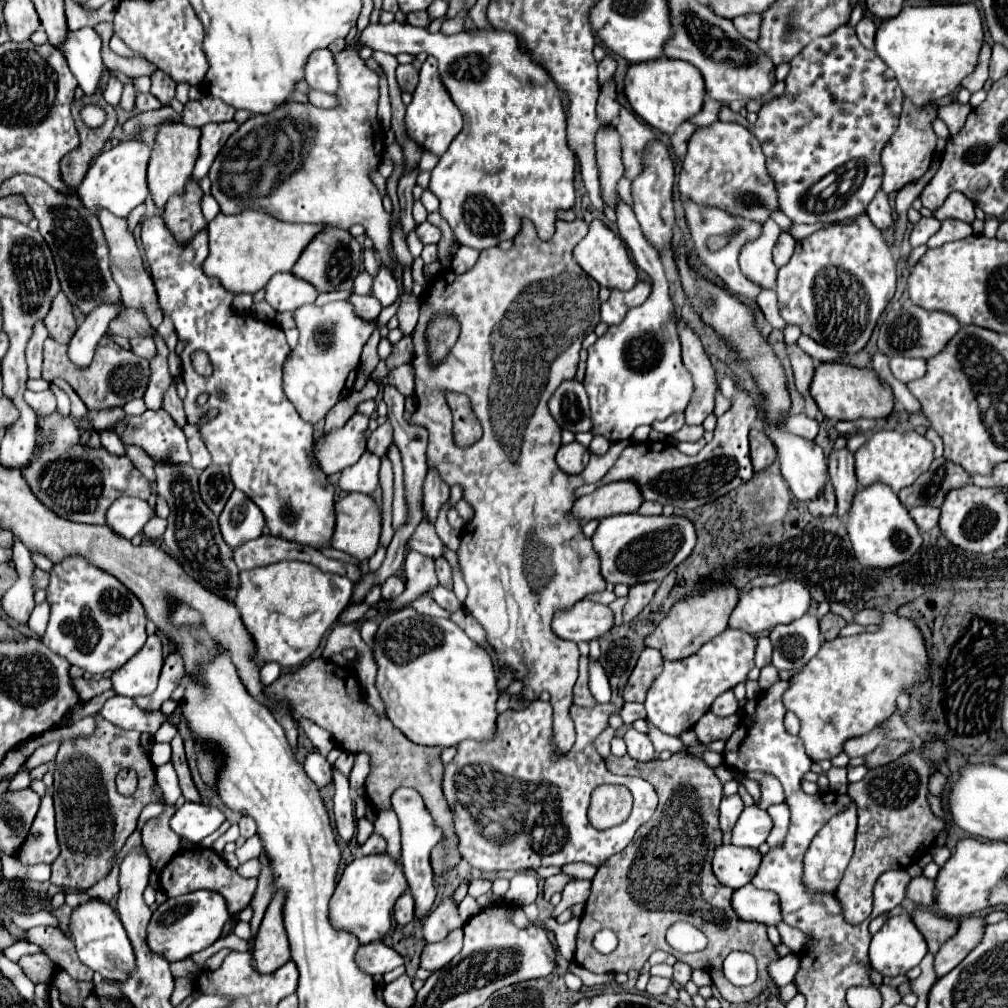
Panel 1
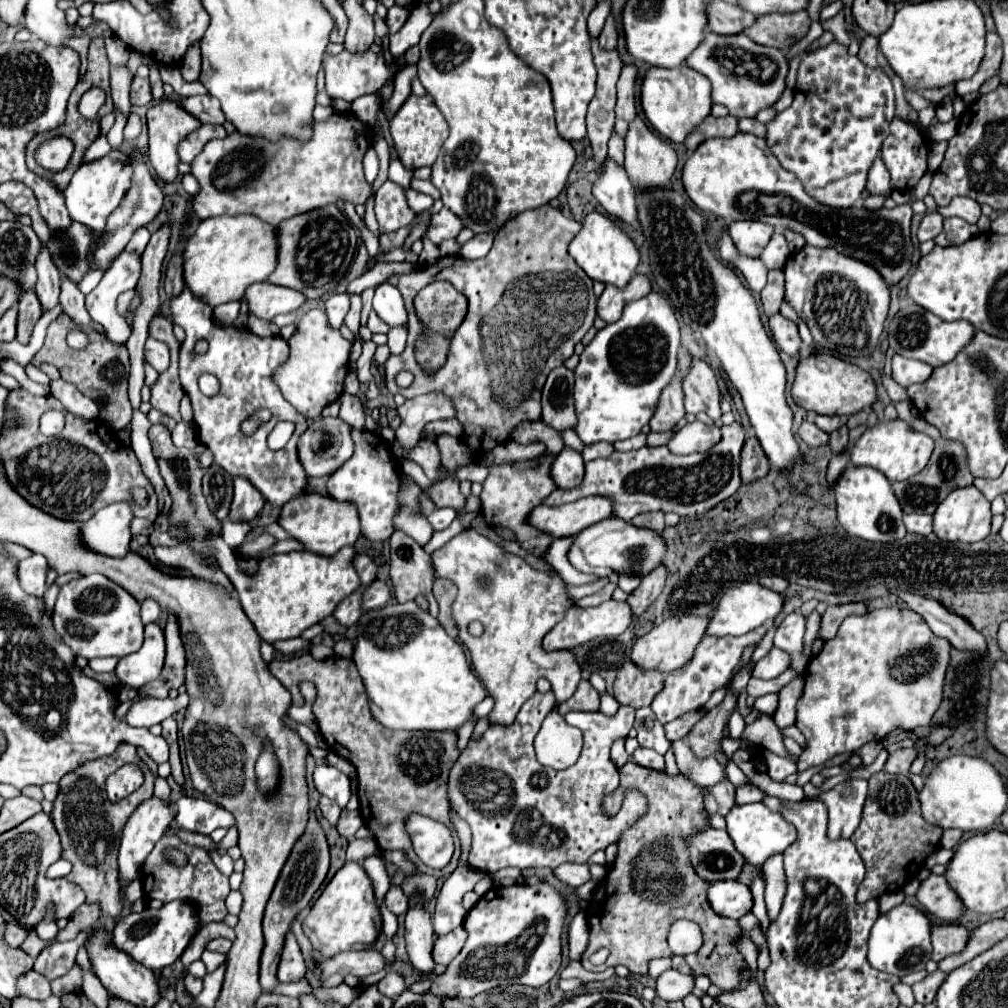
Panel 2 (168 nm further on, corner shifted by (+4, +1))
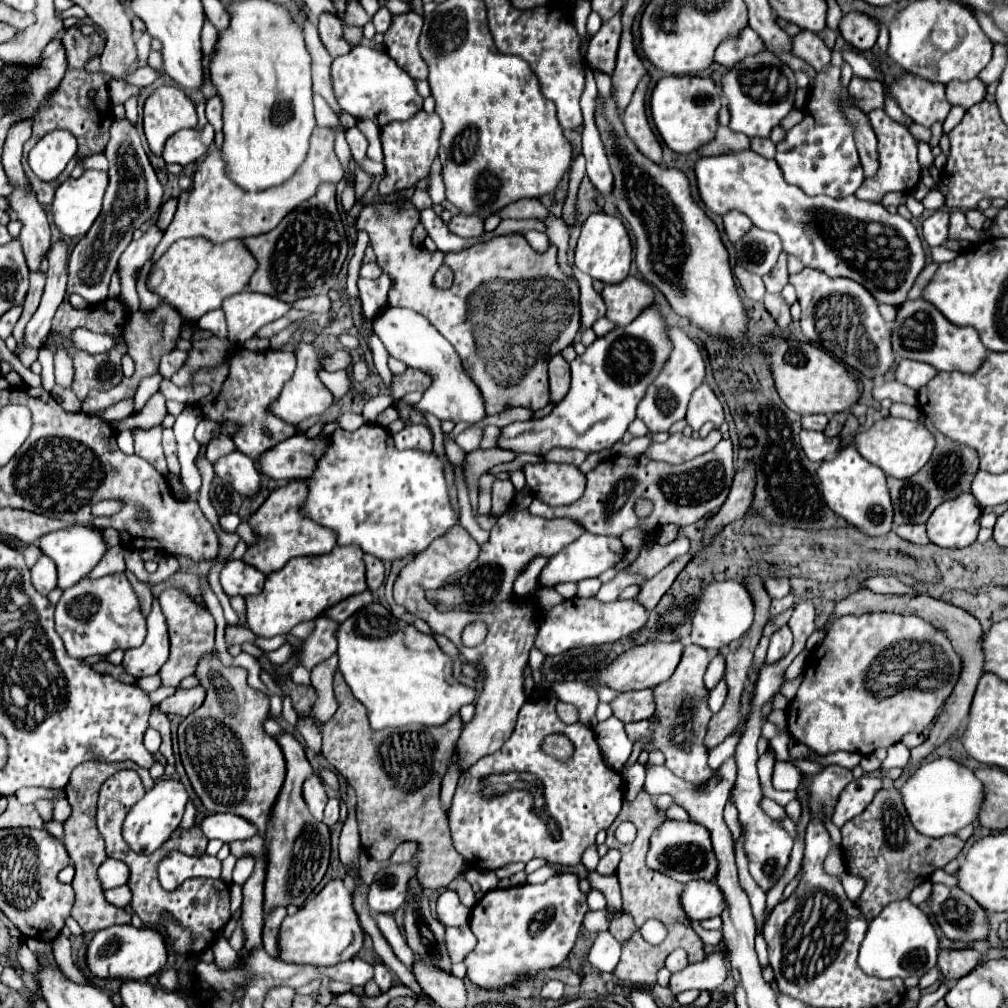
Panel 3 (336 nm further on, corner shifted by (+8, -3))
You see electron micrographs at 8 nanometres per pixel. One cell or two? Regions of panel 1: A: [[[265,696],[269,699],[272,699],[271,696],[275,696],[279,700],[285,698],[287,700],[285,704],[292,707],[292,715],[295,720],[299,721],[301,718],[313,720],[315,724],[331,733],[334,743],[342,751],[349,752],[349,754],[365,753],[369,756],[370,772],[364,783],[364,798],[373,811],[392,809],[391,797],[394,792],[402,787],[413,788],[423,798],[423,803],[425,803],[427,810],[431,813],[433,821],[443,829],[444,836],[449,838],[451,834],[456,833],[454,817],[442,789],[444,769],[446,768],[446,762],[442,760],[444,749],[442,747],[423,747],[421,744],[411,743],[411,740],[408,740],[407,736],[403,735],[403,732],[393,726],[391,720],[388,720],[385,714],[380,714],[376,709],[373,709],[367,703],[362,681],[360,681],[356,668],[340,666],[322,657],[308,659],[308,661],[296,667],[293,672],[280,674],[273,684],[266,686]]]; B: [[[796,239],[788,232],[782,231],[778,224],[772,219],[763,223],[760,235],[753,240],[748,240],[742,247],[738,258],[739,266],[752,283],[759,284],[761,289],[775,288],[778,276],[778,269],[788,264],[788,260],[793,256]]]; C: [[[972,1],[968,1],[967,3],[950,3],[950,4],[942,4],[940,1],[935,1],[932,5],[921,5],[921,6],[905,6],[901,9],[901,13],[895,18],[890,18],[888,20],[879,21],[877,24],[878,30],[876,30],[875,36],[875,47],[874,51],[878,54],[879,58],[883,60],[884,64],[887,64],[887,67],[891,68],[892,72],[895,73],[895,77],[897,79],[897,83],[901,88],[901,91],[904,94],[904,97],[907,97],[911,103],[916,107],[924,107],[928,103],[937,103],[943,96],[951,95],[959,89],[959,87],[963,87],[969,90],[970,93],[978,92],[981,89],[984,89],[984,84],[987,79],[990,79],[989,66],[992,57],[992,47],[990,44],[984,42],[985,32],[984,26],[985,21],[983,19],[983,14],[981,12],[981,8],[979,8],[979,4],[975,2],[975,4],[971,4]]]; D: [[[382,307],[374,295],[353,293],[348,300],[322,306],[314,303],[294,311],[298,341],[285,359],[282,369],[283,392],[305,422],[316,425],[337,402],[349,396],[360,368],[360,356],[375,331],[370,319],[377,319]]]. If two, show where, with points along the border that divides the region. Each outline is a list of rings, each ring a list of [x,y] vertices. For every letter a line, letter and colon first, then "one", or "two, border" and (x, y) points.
A: one
B: two, border (782, 231), (778, 235), (771, 253), (772, 261), (778, 268)
C: two, border (984, 42), (980, 47), (974, 69), (959, 84), (960, 86)
D: two, border (349, 300), (353, 312), (357, 316), (368, 320)

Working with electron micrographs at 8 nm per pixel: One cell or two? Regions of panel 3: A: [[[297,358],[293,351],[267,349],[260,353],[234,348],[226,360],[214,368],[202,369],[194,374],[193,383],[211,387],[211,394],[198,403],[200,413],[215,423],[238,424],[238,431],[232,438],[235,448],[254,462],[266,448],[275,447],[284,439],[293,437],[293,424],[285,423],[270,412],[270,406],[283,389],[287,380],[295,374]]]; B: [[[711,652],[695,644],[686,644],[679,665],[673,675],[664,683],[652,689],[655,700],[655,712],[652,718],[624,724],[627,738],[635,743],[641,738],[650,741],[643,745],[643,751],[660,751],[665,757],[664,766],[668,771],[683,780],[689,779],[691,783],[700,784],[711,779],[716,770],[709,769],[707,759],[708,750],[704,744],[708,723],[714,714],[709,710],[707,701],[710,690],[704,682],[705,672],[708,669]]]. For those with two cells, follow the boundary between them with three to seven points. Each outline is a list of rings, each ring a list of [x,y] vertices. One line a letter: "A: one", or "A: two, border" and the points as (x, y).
A: one
B: one

